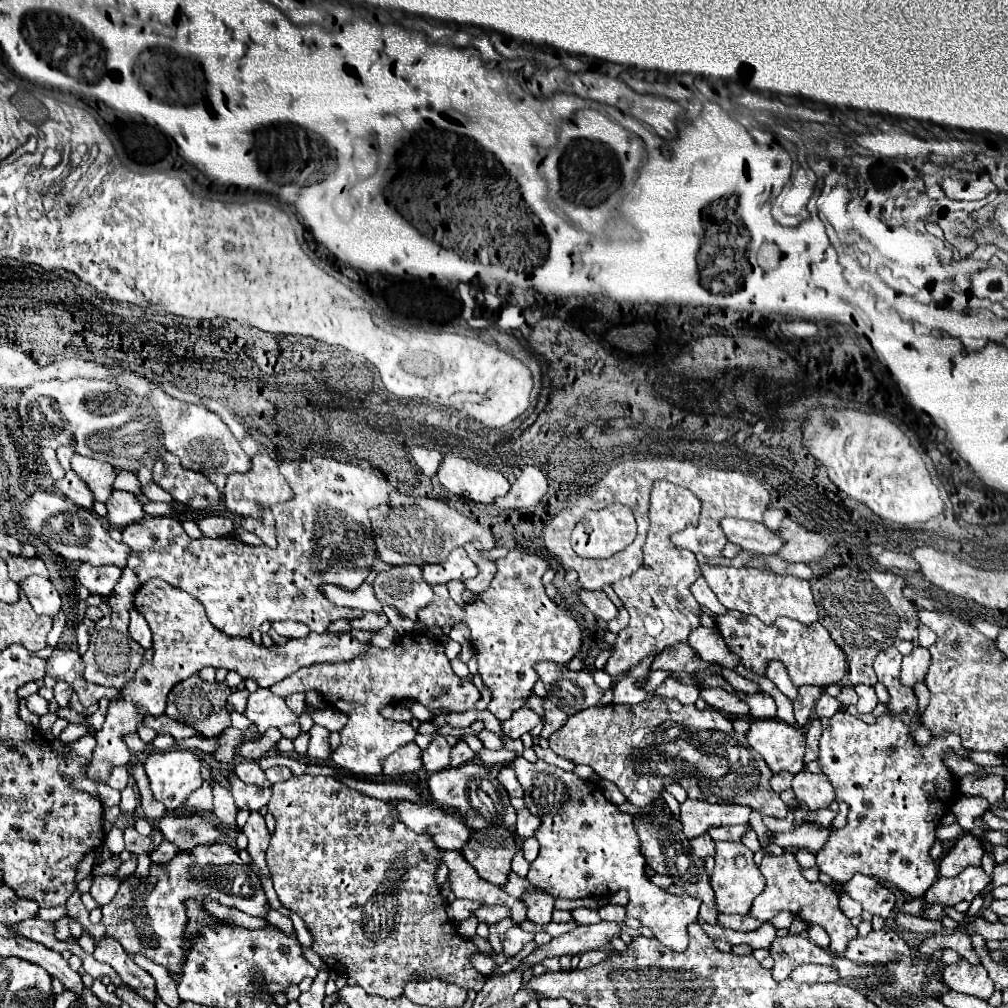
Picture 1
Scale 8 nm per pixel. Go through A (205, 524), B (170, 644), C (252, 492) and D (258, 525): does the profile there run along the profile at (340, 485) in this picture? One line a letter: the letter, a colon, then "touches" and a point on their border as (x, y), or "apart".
A: touches (218, 537)
B: touches (202, 606)
C: touches (288, 486)
D: touches (275, 530)

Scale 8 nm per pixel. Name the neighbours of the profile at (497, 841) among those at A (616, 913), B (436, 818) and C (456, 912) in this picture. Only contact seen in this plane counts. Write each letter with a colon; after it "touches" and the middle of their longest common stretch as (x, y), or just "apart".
A: apart
B: touches (467, 840)
C: apart

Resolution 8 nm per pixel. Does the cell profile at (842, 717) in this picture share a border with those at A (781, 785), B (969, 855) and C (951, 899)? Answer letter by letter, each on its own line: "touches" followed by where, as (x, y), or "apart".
A: apart
B: touches (938, 868)
C: touches (930, 886)

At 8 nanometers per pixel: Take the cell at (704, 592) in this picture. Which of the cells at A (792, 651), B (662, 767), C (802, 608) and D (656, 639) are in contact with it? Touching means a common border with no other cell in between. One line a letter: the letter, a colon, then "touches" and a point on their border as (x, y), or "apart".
A: touches (721, 615)
B: apart
C: touches (714, 592)
D: touches (692, 593)

